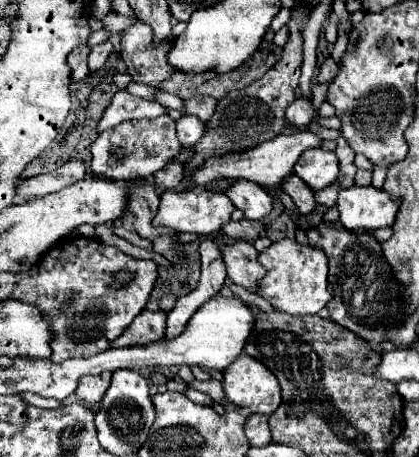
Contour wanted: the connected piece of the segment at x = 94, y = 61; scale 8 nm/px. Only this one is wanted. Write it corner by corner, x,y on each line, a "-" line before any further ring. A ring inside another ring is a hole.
105,41
105,43
95,45
95,47
91,49
91,53
89,53
89,69
91,69
91,71
99,71
99,69
105,65
105,61
107,61
107,57
109,57
111,53
113,53
111,41

